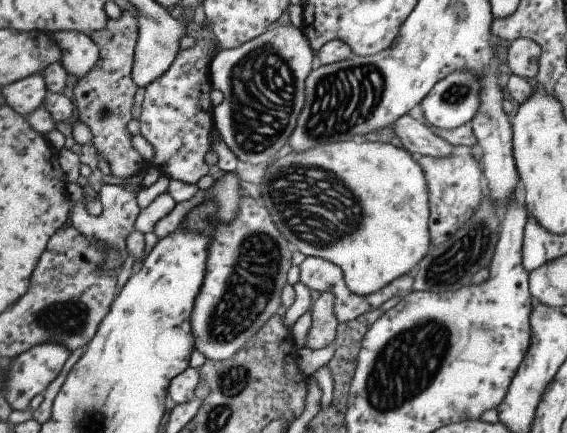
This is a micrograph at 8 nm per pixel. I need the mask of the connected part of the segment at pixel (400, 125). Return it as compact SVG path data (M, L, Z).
M409 114L396 118L391 123L391 130L399 138L401 148L411 155L447 156L453 148L442 138L432 134L420 119L413 119Z

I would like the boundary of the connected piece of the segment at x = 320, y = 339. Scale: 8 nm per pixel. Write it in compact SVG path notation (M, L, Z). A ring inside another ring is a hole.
M329 291L320 292L311 306L310 325L304 346L317 350L334 342L338 320L333 312L333 295Z

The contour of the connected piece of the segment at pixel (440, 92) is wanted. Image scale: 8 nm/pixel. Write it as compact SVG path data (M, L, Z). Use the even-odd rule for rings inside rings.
M455 71L438 80L420 102L425 123L445 130L469 123L478 107L479 89L470 71Z

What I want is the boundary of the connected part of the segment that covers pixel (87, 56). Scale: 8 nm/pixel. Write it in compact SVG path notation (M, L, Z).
M54 31L52 39L60 48L60 65L77 79L86 75L97 62L97 47L85 32Z

